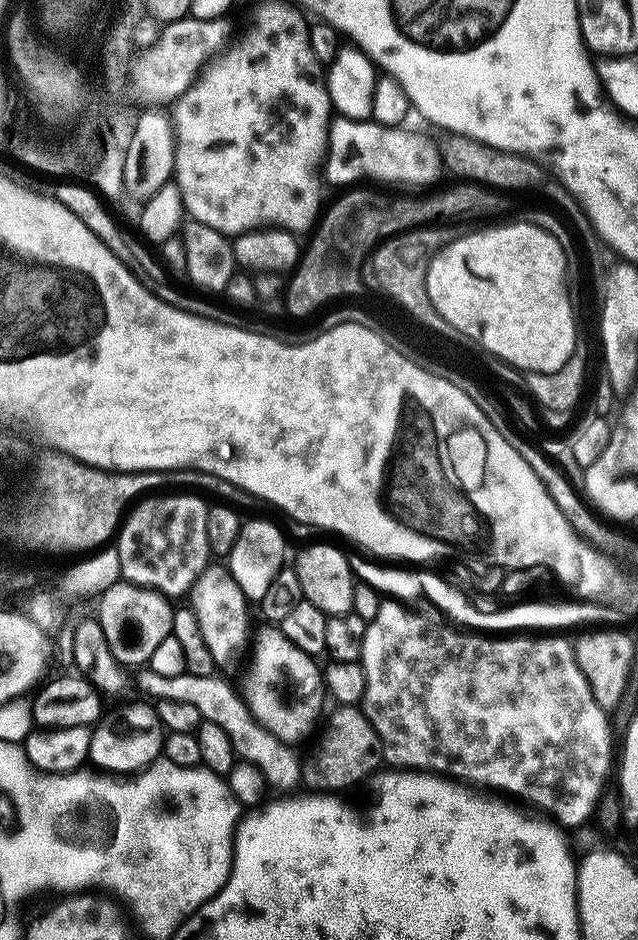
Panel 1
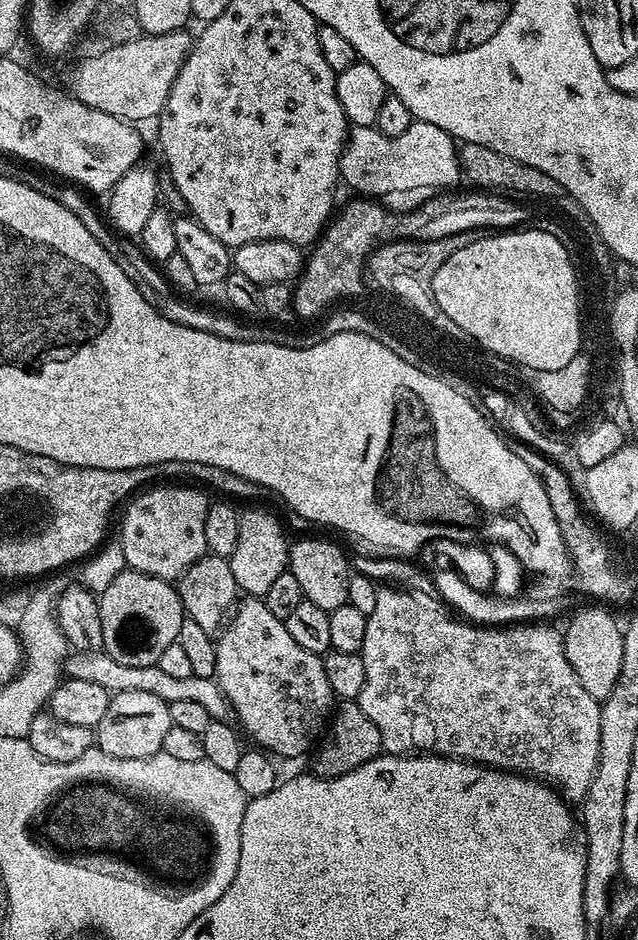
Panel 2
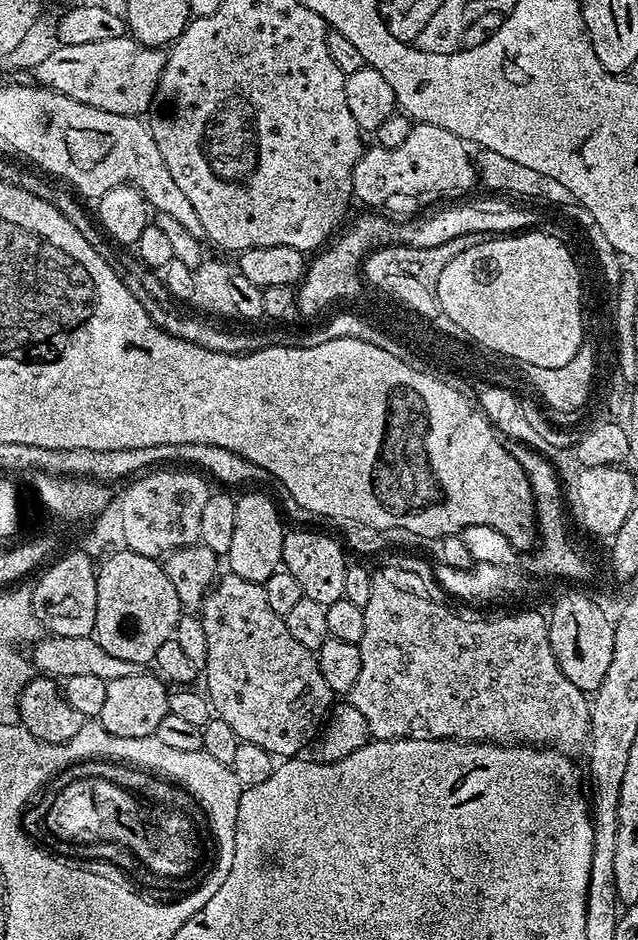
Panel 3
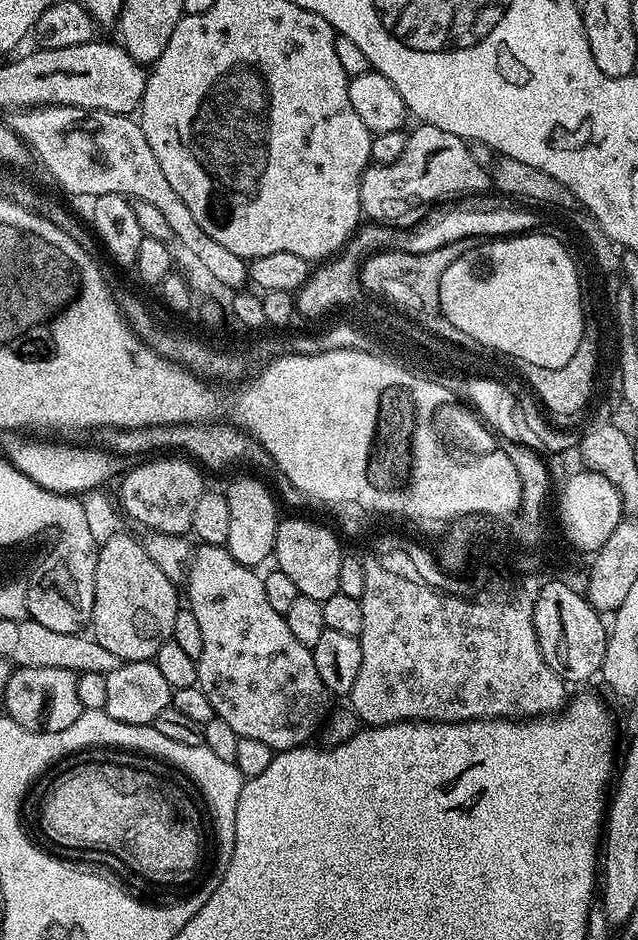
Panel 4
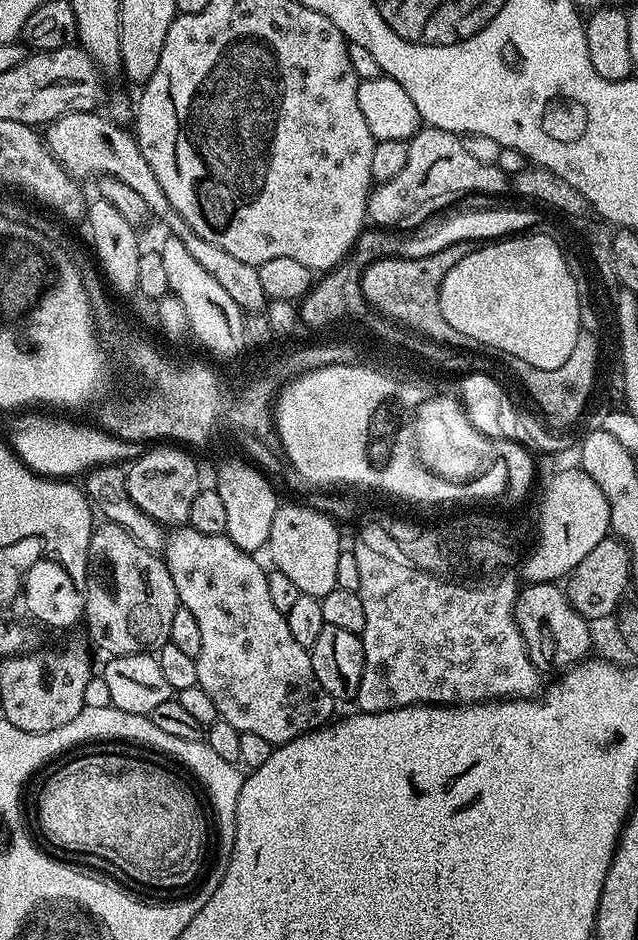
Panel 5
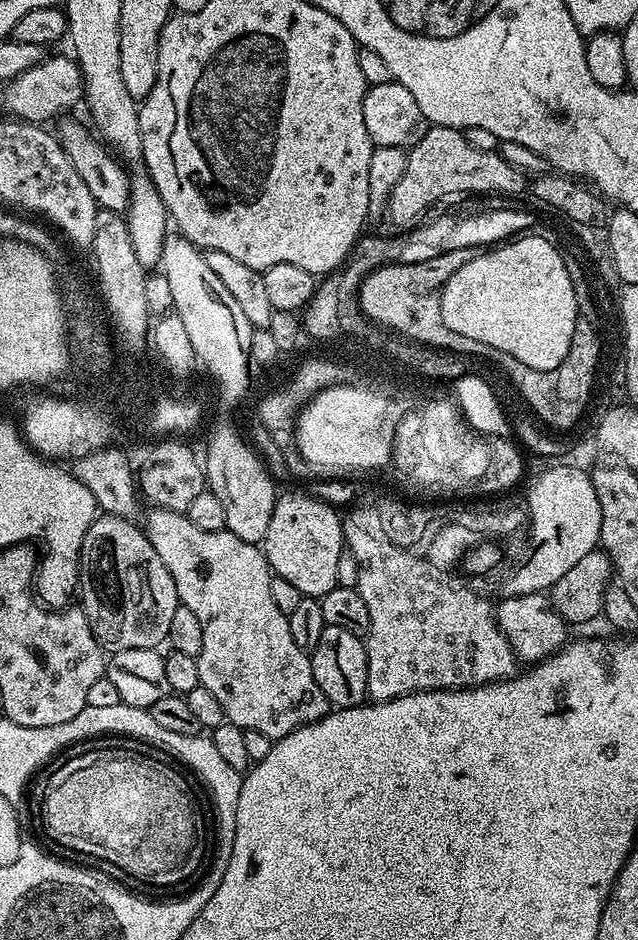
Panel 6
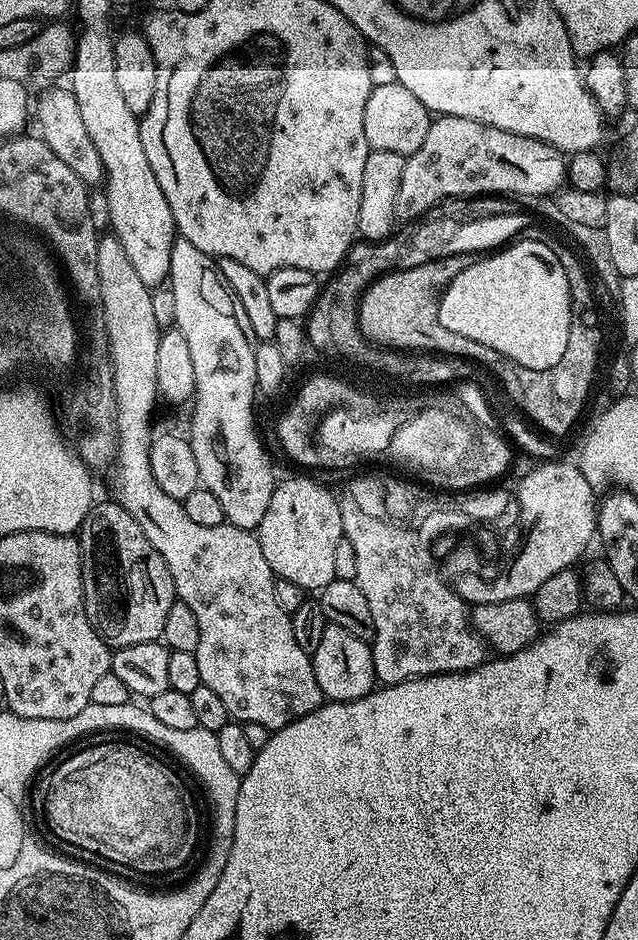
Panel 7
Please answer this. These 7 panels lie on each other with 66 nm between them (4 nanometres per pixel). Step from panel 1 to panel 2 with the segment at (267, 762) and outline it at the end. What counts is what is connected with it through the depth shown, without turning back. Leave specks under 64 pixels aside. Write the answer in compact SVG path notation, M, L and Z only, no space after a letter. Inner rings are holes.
M72 650L64 657L63 675L68 678L82 678L82 682L98 682L109 694L122 690L146 690L146 694L158 694L166 702L189 699L190 702L201 703L213 719L225 719L230 712L230 705L217 686L215 679L175 678L166 674L155 664L150 666L122 666L122 662L114 662L110 654L103 650Z

